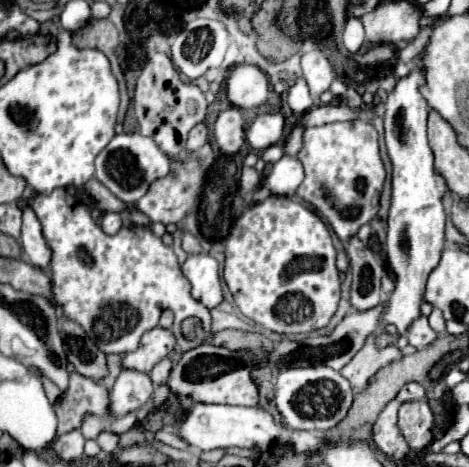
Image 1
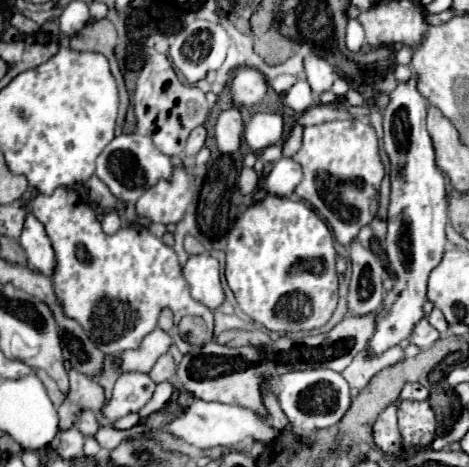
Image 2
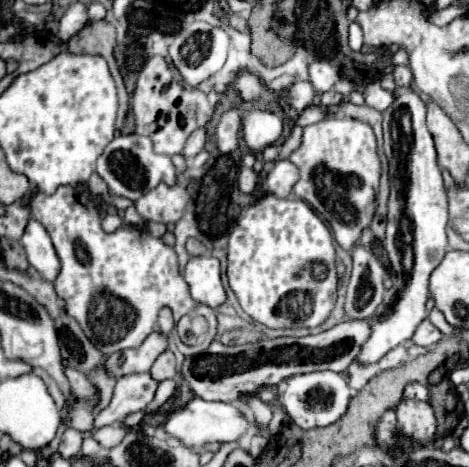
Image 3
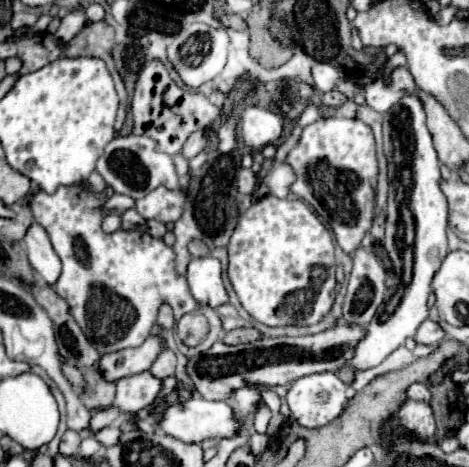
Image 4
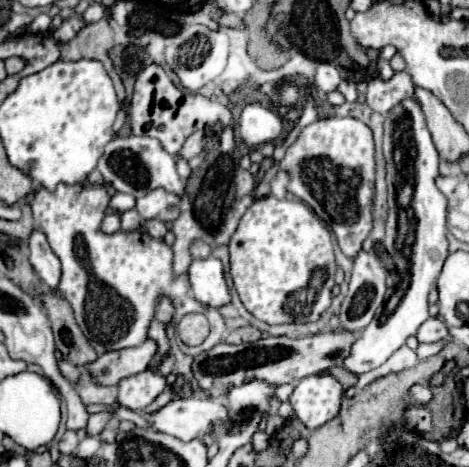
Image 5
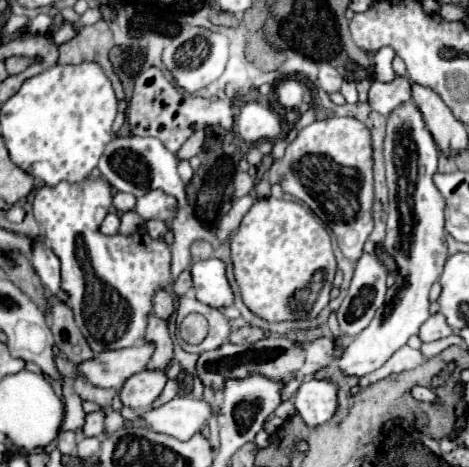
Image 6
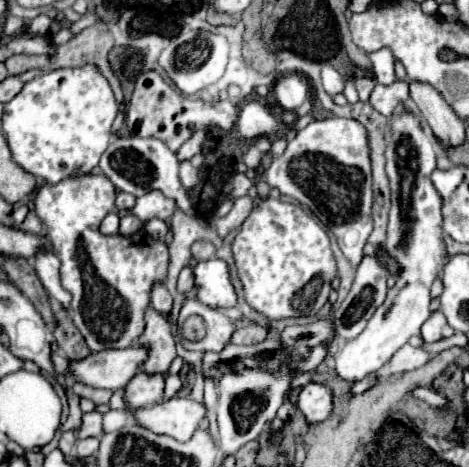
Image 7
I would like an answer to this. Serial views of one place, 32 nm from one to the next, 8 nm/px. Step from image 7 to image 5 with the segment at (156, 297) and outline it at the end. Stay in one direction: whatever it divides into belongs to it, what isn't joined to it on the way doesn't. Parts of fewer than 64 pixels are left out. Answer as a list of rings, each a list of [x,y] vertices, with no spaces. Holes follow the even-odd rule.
[[[162,298],[158,308],[156,308],[156,320],[160,320],[164,326],[170,326],[172,324],[172,314],[174,314],[174,308],[172,308],[170,300]]]

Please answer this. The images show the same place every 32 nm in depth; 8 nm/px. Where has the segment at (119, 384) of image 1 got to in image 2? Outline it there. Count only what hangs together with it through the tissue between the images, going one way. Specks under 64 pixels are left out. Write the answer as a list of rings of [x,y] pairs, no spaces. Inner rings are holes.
[[[122,372],[114,384],[114,392],[110,402],[100,414],[102,424],[112,424],[114,420],[138,412],[154,394],[156,384],[148,374],[140,372]]]

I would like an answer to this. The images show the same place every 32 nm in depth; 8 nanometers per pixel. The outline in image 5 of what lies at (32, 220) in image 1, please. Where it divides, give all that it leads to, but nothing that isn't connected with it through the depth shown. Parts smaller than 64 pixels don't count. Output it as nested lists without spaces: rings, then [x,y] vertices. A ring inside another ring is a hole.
[[[34,230],[28,236],[28,252],[30,252],[30,264],[34,266],[36,274],[46,282],[48,288],[56,290],[60,282],[60,258],[52,252],[48,238],[42,230]]]

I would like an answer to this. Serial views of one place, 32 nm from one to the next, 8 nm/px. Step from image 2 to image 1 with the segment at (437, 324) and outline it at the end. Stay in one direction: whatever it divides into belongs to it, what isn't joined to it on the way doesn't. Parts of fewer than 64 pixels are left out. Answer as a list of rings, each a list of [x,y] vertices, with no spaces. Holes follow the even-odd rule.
[[[434,308],[434,310],[432,310],[432,314],[428,316],[428,322],[430,322],[432,330],[436,330],[438,334],[444,334],[444,332],[446,332],[446,326],[444,326],[444,316],[442,316],[442,312],[440,312],[438,308]]]

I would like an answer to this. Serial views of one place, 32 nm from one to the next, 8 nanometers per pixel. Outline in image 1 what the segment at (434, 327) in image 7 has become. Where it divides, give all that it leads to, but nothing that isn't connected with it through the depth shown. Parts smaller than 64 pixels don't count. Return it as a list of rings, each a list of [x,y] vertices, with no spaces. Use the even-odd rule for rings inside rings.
[[[420,316],[420,320],[416,320],[416,324],[412,324],[412,328],[408,328],[408,342],[414,348],[426,348],[428,344],[432,344],[436,340],[436,332],[430,328],[428,320],[424,316]]]

